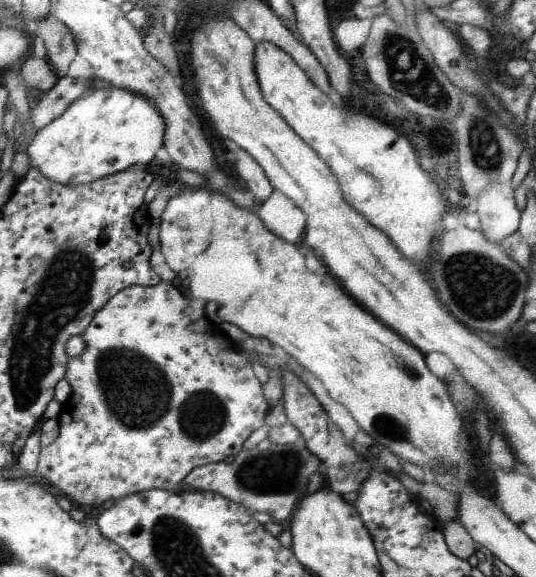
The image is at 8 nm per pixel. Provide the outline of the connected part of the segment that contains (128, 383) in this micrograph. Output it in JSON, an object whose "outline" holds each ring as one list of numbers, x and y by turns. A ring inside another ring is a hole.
{"outline":[[161,281,155,286,141,286,133,284,121,289,115,296,95,313,89,326,83,331,85,350,70,358,65,380,71,385,70,398,61,405,61,412,57,416,59,431,56,439,47,446,40,447,40,455,36,472,48,479,54,491,89,506,102,505,110,498,119,499,130,494,149,489,176,490,184,478,195,468,212,462,223,461,227,456,236,456,243,449,243,442,249,438,251,432,263,426,265,417,271,408,264,397,262,384,256,377,252,364,237,348,234,340,229,340,227,334,215,326,211,320,205,318,205,302,183,298,183,293,176,282]]}

